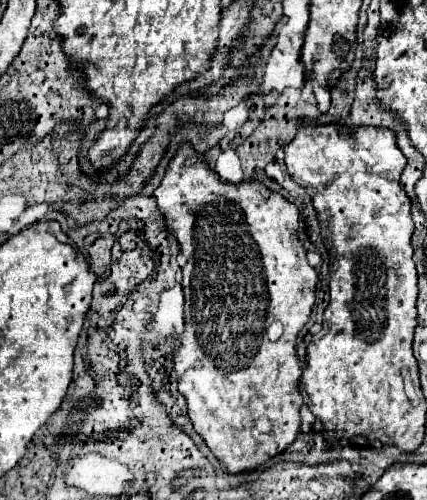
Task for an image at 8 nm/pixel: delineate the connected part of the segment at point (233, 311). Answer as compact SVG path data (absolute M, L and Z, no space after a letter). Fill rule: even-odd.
M182 143L178 147L176 155L172 157L172 161L166 169L166 175L162 177L160 185L154 191L154 197L158 199L158 209L166 219L168 231L176 237L176 241L180 243L180 253L186 257L186 265L182 267L182 273L184 273L182 287L184 287L184 295L186 295L186 307L184 307L186 323L184 323L182 335L176 339L176 351L174 351L174 371L178 375L178 391L186 397L188 417L190 417L196 433L206 441L210 451L226 465L226 471L228 473L240 473L240 471L256 469L268 457L282 453L296 439L296 435L300 431L302 395L300 395L298 383L300 383L300 377L302 377L302 369L300 369L300 363L298 363L298 357L296 357L296 335L310 319L310 311L312 311L312 305L314 305L314 291L316 291L316 283L318 283L318 275L308 265L306 249L298 239L300 211L294 203L290 203L282 195L270 191L268 187L264 187L256 179L240 181L240 183L222 181L218 177L218 173L212 169L212 165L206 161L206 157L200 155L192 147L192 143ZM276 321L282 323L284 331L276 341L270 341L268 339L268 327Z

